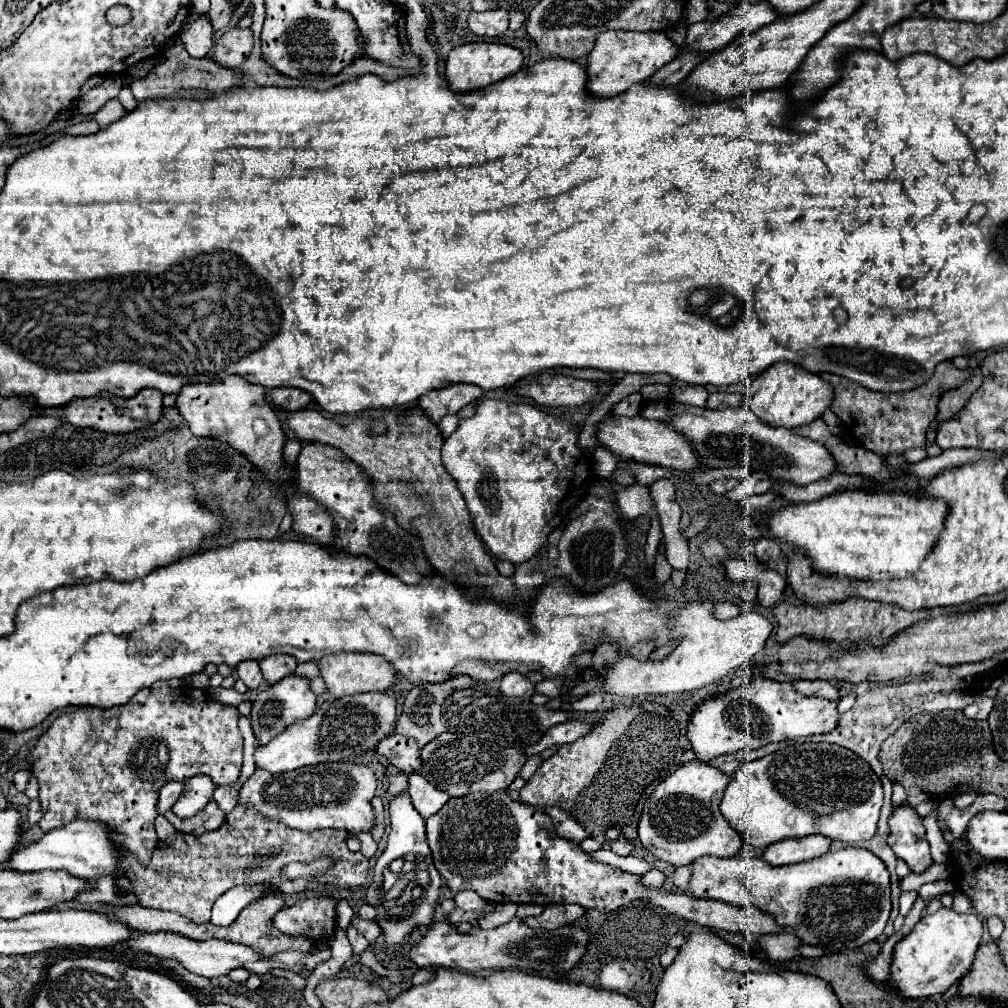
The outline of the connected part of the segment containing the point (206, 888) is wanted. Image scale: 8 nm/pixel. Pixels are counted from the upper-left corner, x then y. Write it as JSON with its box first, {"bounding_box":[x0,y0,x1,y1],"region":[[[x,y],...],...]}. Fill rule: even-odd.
{"bounding_box":[122,804,370,924],"region":[[[236,804],[236,808],[226,816],[220,830],[208,834],[174,834],[160,840],[154,848],[152,862],[148,866],[140,864],[132,852],[124,856],[122,868],[132,880],[132,890],[146,908],[178,912],[196,924],[210,922],[210,908],[218,896],[238,884],[258,884],[270,882],[282,892],[300,892],[304,888],[314,888],[316,884],[338,884],[338,886],[364,886],[370,860],[362,852],[350,852],[346,848],[346,830],[316,830],[300,832],[288,828],[280,822],[272,822],[254,810]],[[166,846],[166,854],[164,854]],[[320,856],[336,858],[336,866],[328,870],[322,878],[300,878],[300,880],[280,880],[278,872],[294,860],[312,862]]]}

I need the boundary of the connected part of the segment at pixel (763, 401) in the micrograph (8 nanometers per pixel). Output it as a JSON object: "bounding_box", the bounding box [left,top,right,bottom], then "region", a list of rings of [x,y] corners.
{"bounding_box":[746,362,832,428],"region":[[[776,362],[764,374],[754,378],[746,392],[746,408],[756,414],[762,422],[776,428],[798,428],[818,420],[824,410],[832,406],[832,386],[824,382],[818,374],[808,374],[808,370],[800,370],[800,366],[792,362]]]}

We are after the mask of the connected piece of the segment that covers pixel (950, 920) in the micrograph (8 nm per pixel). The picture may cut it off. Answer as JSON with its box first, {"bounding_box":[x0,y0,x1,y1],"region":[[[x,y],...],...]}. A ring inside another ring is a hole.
{"bounding_box":[888,908,982,998],"region":[[[940,908],[934,914],[926,914],[914,930],[896,944],[888,986],[898,988],[900,994],[908,998],[928,998],[936,992],[946,992],[970,970],[982,940],[982,930],[982,920],[974,912],[958,914],[952,908]]]}

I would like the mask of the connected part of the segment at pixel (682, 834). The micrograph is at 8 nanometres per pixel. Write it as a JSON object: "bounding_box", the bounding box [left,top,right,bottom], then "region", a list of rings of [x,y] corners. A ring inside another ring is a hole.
{"bounding_box":[638,760,744,866],"region":[[[692,760],[672,772],[646,800],[644,812],[638,824],[638,836],[642,846],[658,860],[670,862],[674,866],[688,866],[702,856],[730,858],[736,856],[744,840],[720,814],[718,806],[730,778],[712,768],[710,764]]]}

